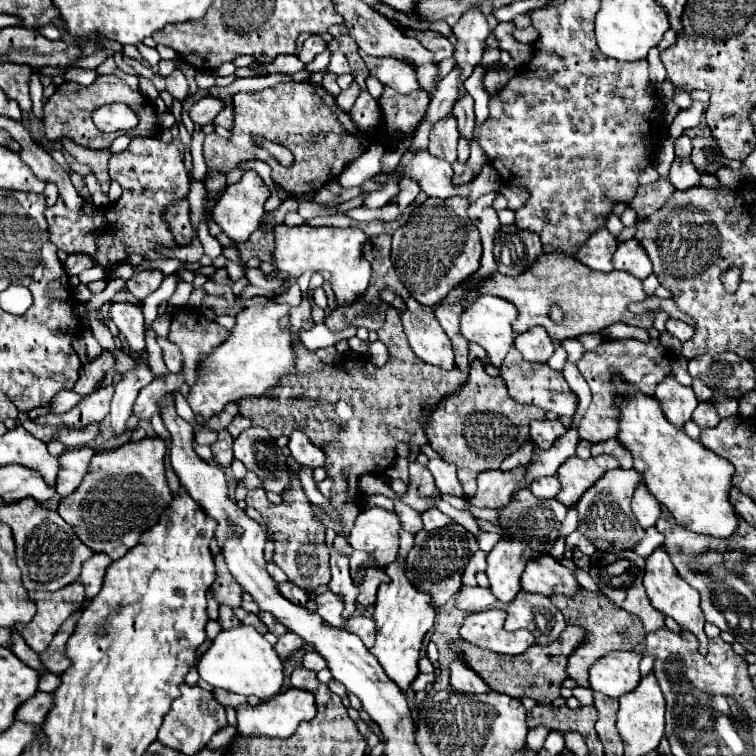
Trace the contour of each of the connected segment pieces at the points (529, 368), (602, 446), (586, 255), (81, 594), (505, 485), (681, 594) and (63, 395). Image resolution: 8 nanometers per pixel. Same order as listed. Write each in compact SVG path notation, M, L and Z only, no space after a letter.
M513 347L507 353L507 357L505 357L503 365L501 365L501 377L507 383L509 395L515 401L527 403L527 405L535 405L535 407L541 407L545 411L555 411L557 415L567 415L567 417L575 415L575 405L579 403L577 397L575 397L575 393L569 389L563 373L551 369L547 363L525 361L523 355Z
M609 439L609 441L595 443L593 449L591 449L591 455L597 457L597 455L601 455L601 453L613 455L623 469L631 469L631 467L633 467L633 457L631 457L631 453L629 453L617 439Z
M607 227L591 233L587 243L575 255L577 261L595 269L595 271L613 271L612 257L618 247L618 241L607 231Z
M79 581L67 585L65 589L59 589L55 593L51 591L31 591L29 597L37 605L37 615L31 623L23 625L19 623L15 629L25 639L25 643L35 651L41 653L47 649L49 641L53 639L55 631L63 625L63 621L75 611L75 607L81 611L83 603L87 601L85 589Z
M517 467L511 471L483 471L477 477L477 493L473 497L465 495L465 501L473 507L499 509L511 501L511 495L525 477L525 471L527 467Z
M659 547L655 549L655 553L647 559L647 573L643 577L643 585L647 589L647 595L651 599L651 605L661 611L663 615L671 617L677 621L677 625L681 629L687 629L691 631L697 639L699 639L699 653L707 653L707 635L703 631L703 625L705 625L705 617L703 617L703 611L699 607L699 593L687 585L687 581L683 581L677 573L677 569L671 565L671 559L667 557L665 549Z
M59 391L51 403L49 403L49 411L51 413L65 413L69 409L73 409L79 403L79 395L75 391Z

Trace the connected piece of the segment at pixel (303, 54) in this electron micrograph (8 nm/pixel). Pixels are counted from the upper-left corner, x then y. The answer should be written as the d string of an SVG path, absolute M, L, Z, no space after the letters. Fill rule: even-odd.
M309 35L309 39L303 43L303 47L299 51L299 59L303 63L311 63L315 59L315 55L323 53L325 49L327 49L327 43L319 35Z

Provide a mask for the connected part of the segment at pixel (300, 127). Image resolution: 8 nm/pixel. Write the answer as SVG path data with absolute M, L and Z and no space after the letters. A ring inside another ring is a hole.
M279 83L271 89L265 91L257 91L257 93L237 93L233 95L233 105L235 105L235 129L233 129L233 137L231 141L225 141L217 135L209 135L205 137L203 149L205 149L205 163L209 169L221 169L223 173L231 171L237 167L237 163L247 161L247 159L261 159L265 161L271 169L273 169L273 181L283 187L287 193L291 195L303 195L303 193L315 193L319 191L325 183L329 183L333 177L341 175L341 171L345 169L345 165L353 159L357 159L369 145L369 141L363 141L363 133L357 129L357 125L351 121L349 113L341 111L335 103L335 99L321 87L321 85L311 85L311 83ZM253 135L257 137L265 137L269 141L275 141L283 147L287 147L293 155L295 155L295 163L293 167L281 167L271 155L267 155L267 151L259 149L253 143Z

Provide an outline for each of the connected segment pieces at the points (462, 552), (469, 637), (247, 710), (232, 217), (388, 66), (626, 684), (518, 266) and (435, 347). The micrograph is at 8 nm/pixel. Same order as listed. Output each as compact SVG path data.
M451 525L443 531L433 531L433 533L421 531L415 537L415 547L407 555L409 581L417 589L431 593L431 605L435 605L435 609L443 607L449 599L453 599L455 593L459 593L457 587L461 587L461 575L463 575L463 569L465 569L469 555L471 555L463 533L465 533L465 529L461 525Z
M499 609L471 613L467 615L461 627L461 637L473 645L491 649L501 655L521 655L531 645L535 645L535 637L531 637L531 633L523 629L513 633L505 631L503 629L505 617L507 613Z
M287 689L279 695L275 695L273 699L257 705L257 707L251 707L251 705L241 705L237 709L237 719L239 719L239 727L237 731L241 735L247 735L247 737L277 737L277 739L287 739L295 733L297 725L301 721L311 721L317 713L317 703L315 703L315 697L311 691L305 691L305 689Z
M255 171L243 173L241 181L235 185L229 185L219 201L213 207L213 221L221 227L221 231L233 239L235 243L243 243L249 239L249 235L259 227L261 217L265 213L265 201L271 197L269 187L263 183L263 179Z
M363 52L361 55L370 74L377 77L381 85L405 95L421 89L419 81L415 81L415 69L411 65L405 65L391 57L374 57Z
M615 651L601 657L589 669L589 685L611 699L619 699L625 693L635 691L641 681L639 661L643 653L639 651Z
M501 225L495 237L495 261L503 275L517 275L531 267L541 253L541 239L537 233L517 229L515 225Z
M409 297L407 311L401 315L401 321L411 349L421 361L441 369L455 367L451 341L439 325L431 307L425 307L417 303L413 297Z

